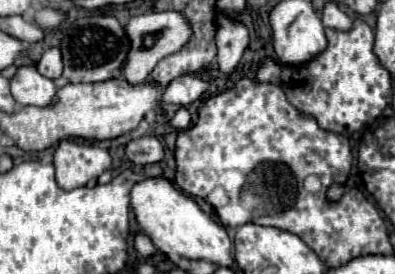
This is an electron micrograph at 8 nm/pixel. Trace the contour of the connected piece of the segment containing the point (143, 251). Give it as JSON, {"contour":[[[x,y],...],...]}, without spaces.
{"contour":[[[137,232],[137,234],[133,236],[133,246],[135,246],[135,250],[137,250],[141,256],[145,256],[145,258],[149,258],[149,256],[155,254],[153,242],[151,242],[143,232]]]}

